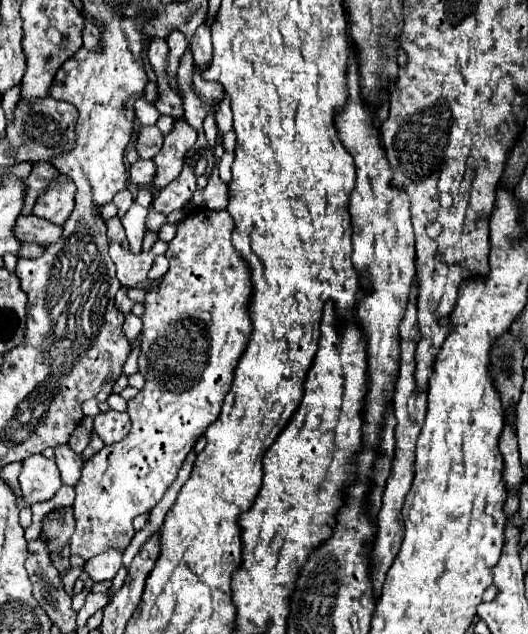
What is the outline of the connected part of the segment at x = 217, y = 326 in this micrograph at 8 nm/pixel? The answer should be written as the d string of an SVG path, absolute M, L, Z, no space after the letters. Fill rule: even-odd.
M192 209L184 221L180 221L178 229L176 229L176 237L168 243L168 251L166 251L166 257L170 261L170 269L168 273L162 277L162 281L152 287L146 295L146 301L144 301L144 313L142 313L142 345L140 345L140 355L138 355L138 373L144 375L146 383L144 387L140 389L140 393L128 401L128 415L132 419L132 429L130 433L126 435L126 439L122 439L120 443L112 443L108 447L104 447L100 453L96 453L88 463L84 463L82 467L82 479L78 481L76 485L76 501L72 505L74 509L74 519L76 519L76 529L74 529L74 535L72 535L72 553L84 557L84 559L90 559L110 547L116 547L120 551L124 551L130 543L130 539L134 537L134 527L132 527L132 519L142 515L142 513L148 513L164 495L164 491L170 487L170 483L176 479L186 455L192 451L194 443L204 435L204 431L208 429L208 425L212 425L218 415L220 415L220 407L222 407L222 401L226 397L226 393L230 391L230 385L232 385L232 375L234 375L234 369L236 369L236 363L240 361L240 355L244 353L244 347L248 345L248 335L252 333L252 321L248 319L248 299L252 297L252 277L248 275L248 263L244 263L244 259L240 259L240 255L236 255L236 251L232 251L232 217L226 213L226 211L210 211L210 209Z

